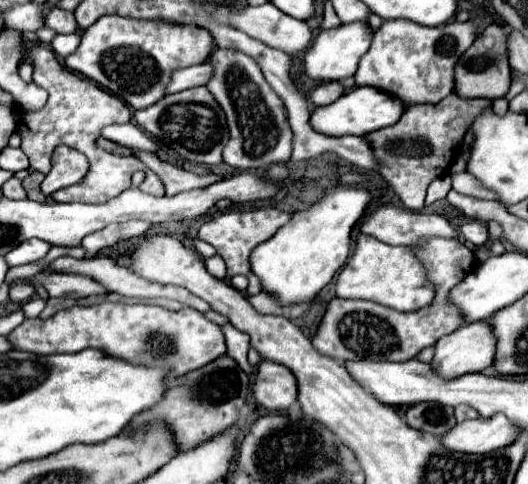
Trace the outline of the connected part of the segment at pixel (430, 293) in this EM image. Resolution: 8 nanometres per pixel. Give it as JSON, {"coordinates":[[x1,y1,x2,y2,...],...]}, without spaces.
{"coordinates":[[361,233,355,253,339,271,335,293,341,299,365,299,397,311,417,311,431,305,435,297,435,285,427,279,427,269,411,247,393,247]]}

